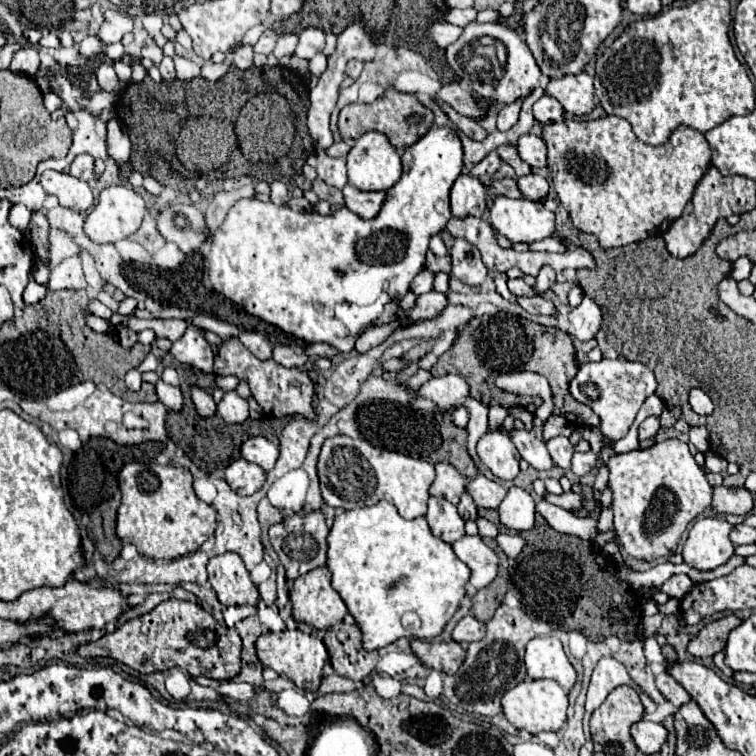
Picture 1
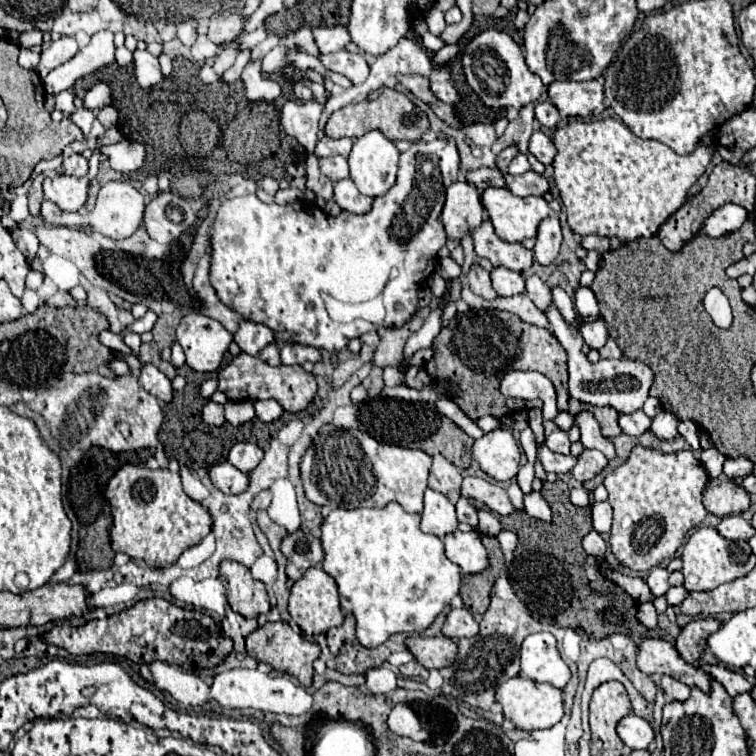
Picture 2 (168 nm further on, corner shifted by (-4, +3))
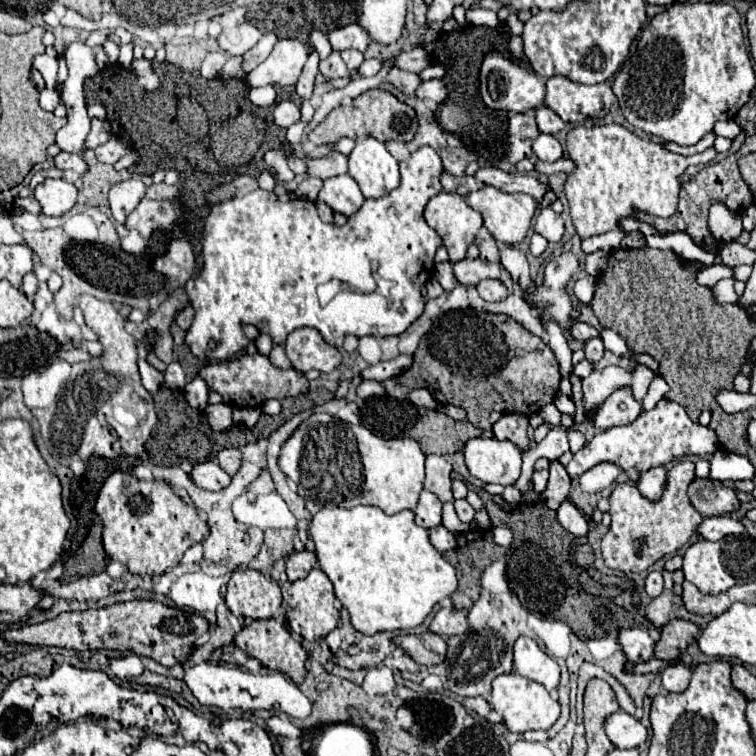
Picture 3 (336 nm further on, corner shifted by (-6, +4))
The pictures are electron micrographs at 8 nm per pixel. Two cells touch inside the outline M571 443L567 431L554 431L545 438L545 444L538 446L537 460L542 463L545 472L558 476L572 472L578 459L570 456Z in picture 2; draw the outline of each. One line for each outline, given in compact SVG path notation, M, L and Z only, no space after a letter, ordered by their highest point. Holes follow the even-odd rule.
M554 431L545 438L546 448L553 453L570 456L571 443L567 431Z
M546 444L538 446L537 449L537 460L540 460L545 472L552 472L557 477L572 472L573 467L578 462L576 457L551 452L550 449L546 448Z

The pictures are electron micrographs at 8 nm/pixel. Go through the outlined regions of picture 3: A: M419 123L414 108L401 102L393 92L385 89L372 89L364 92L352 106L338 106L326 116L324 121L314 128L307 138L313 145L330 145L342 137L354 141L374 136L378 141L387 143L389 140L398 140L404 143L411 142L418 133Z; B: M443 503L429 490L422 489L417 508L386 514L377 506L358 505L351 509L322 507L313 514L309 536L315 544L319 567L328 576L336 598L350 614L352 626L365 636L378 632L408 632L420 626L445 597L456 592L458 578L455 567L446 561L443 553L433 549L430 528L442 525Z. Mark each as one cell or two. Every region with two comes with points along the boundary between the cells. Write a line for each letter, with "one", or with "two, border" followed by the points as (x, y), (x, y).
A: one
B: two, border (413, 511), (414, 520), (429, 530)

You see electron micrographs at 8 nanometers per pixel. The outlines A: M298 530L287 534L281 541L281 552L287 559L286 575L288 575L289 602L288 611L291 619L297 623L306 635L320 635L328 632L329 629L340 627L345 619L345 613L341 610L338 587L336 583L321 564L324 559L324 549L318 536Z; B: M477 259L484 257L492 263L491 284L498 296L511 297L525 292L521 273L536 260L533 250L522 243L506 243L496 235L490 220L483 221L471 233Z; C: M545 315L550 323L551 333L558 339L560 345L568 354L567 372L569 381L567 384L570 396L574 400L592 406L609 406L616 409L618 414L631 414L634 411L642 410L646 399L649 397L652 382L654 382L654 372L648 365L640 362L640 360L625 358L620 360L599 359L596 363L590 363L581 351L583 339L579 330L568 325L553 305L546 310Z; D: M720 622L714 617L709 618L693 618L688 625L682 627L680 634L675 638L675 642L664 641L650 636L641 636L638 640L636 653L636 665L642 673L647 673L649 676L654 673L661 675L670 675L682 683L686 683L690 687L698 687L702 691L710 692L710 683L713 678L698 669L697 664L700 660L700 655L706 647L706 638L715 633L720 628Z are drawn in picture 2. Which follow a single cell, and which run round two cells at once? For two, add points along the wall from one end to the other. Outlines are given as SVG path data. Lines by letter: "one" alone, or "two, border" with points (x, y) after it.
A: two, border (320, 566), (310, 566), (299, 578), (289, 585)
B: two, border (494, 266), (505, 266), (520, 274)
C: one
D: two, border (673, 643), (674, 650), (688, 664), (696, 666)

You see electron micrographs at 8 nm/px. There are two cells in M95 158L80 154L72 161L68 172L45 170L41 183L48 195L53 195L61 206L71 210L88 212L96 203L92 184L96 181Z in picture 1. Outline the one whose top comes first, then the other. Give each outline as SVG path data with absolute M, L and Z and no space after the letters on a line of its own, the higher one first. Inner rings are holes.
M86 153L76 156L70 165L68 173L83 182L94 184L97 179L95 175L95 158Z
M45 170L41 174L41 183L46 193L56 197L65 208L86 213L96 203L92 184L83 182L68 172Z

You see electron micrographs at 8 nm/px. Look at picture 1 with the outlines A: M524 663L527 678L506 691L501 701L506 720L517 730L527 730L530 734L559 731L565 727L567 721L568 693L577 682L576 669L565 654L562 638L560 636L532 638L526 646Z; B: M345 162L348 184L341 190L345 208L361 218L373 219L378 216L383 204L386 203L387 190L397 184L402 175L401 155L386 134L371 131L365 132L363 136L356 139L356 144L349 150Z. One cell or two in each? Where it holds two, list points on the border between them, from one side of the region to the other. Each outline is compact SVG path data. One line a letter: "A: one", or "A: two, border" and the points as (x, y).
A: two, border (527, 677), (554, 679), (567, 693)
B: two, border (348, 183), (366, 191), (386, 191)

